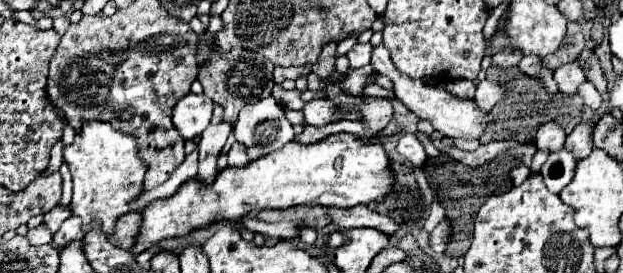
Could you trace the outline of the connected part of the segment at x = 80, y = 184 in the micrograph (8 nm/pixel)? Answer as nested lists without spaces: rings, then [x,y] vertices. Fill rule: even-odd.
[[[85,122],[83,130],[75,136],[75,142],[63,148],[63,158],[73,176],[73,216],[83,218],[85,232],[89,232],[95,220],[101,222],[107,234],[113,232],[115,220],[131,212],[131,202],[143,192],[147,164],[139,158],[135,136],[117,132],[109,122]]]

